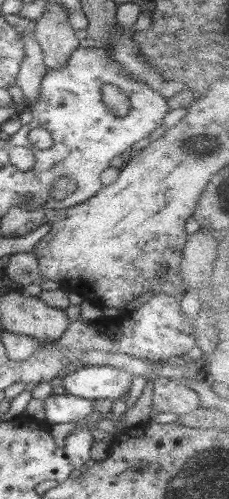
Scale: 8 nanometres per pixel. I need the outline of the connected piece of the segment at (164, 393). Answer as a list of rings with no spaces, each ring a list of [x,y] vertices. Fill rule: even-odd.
[[[154,378],[150,419],[154,414],[162,414],[162,412],[174,412],[178,416],[189,413],[199,414],[200,408],[201,402],[196,391],[186,385],[177,384],[170,378]]]

